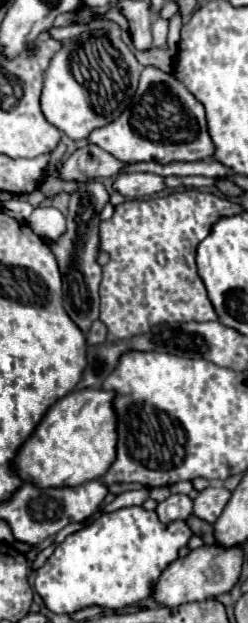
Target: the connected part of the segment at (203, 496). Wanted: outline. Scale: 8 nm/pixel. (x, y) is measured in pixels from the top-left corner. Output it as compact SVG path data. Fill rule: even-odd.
M219 486L219 488L205 488L193 500L193 504L195 504L193 512L201 520L207 520L207 522L213 524L221 516L221 512L223 512L225 504L229 502L229 498L231 498L231 492L227 488L223 488L223 486Z

